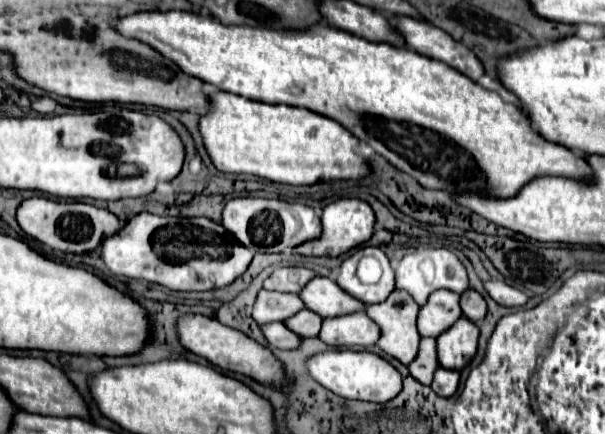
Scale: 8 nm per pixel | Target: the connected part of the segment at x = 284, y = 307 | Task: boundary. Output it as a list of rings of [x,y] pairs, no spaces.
[[[261,290],[253,304],[253,320],[257,324],[283,322],[303,308],[305,308],[305,304],[301,302],[301,298],[297,294]]]

